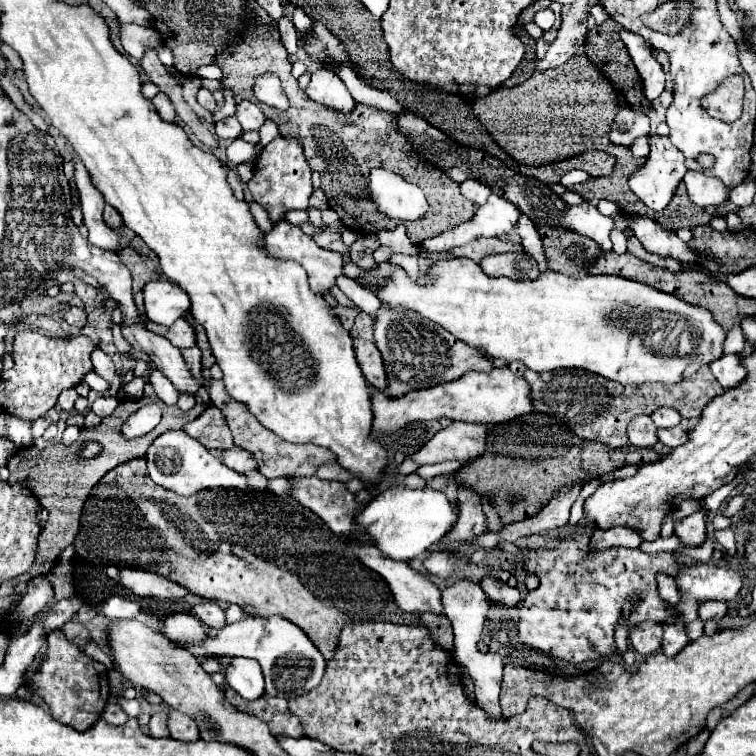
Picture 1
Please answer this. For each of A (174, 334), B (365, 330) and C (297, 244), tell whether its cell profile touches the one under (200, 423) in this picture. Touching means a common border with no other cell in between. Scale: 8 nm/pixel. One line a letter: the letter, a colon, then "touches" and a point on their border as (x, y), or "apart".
A: apart
B: apart
C: apart

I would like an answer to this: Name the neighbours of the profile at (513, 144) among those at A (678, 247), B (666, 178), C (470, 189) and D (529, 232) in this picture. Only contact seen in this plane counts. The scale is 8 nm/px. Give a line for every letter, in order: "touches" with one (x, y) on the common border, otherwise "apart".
A: touches (654, 220)
B: touches (642, 201)
C: apart
D: apart

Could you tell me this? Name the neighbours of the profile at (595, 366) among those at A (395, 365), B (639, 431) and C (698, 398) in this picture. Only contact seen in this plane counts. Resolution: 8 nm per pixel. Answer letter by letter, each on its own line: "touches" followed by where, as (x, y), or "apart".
A: touches (435, 323)
B: apart
C: touches (615, 380)

